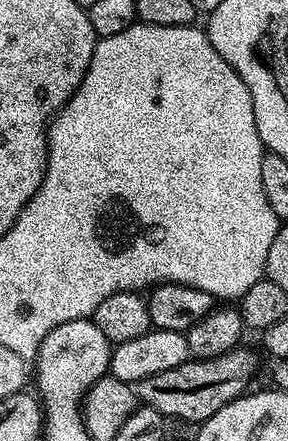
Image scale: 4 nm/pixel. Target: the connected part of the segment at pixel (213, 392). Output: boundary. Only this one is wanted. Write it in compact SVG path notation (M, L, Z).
M238 347L232 349L230 353L212 357L210 361L190 359L171 371L159 371L159 375L151 375L147 379L136 382L137 400L141 405L159 411L166 419L182 417L183 420L194 421L194 423L206 421L211 415L215 415L215 411L219 411L219 407L242 396L252 386L249 384L252 383L253 376L257 373L257 357L253 353L255 352L252 348Z

